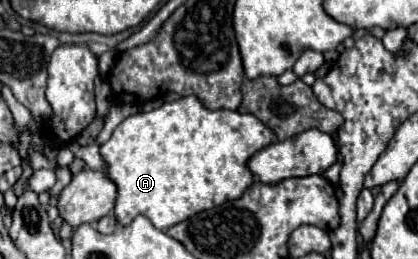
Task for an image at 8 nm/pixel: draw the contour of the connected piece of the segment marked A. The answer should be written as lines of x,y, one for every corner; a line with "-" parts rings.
197,96
179,98
167,102
157,110
135,114
125,118
111,134
111,138
101,146
101,156
109,164
109,178
117,184
115,216
119,224
129,224
135,216
145,214
151,224
159,230
167,230
203,210
221,206
223,202
237,200
251,186
251,170
247,162
255,152
275,142
273,130
265,128
257,116
241,114
237,110
209,110

